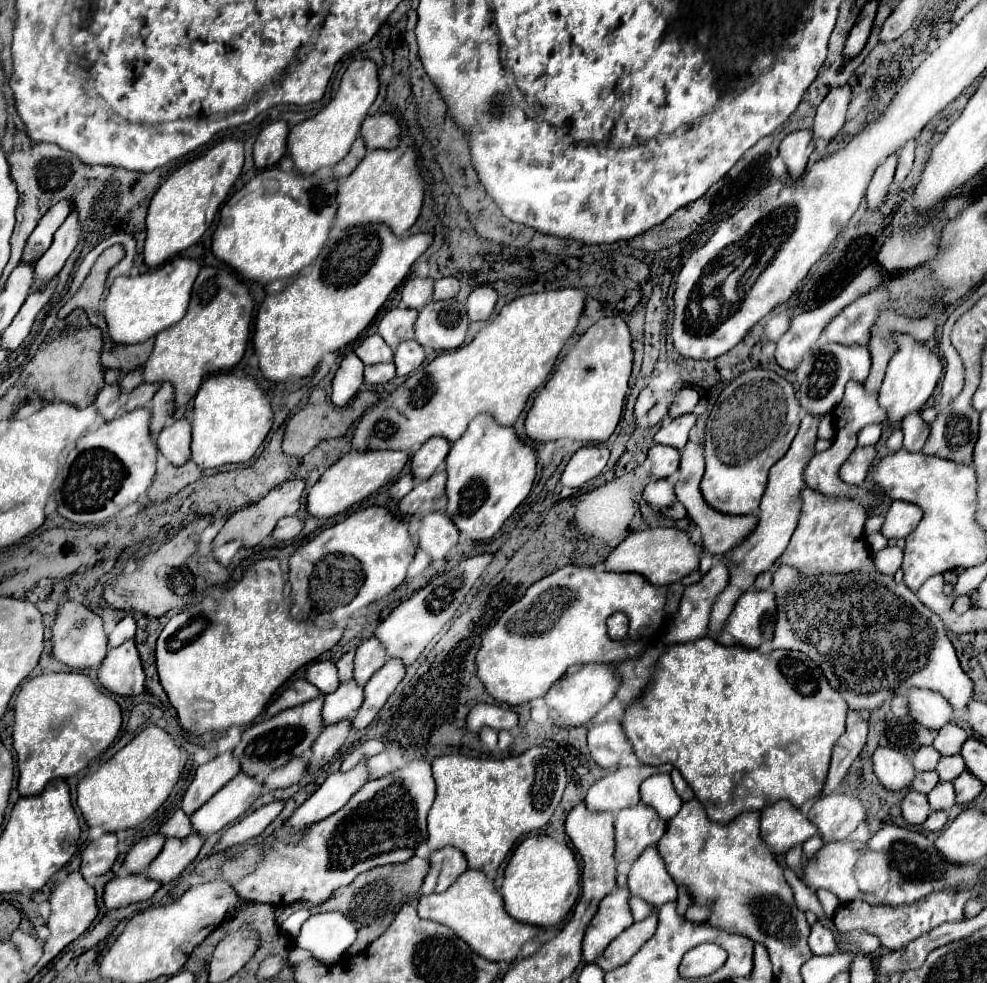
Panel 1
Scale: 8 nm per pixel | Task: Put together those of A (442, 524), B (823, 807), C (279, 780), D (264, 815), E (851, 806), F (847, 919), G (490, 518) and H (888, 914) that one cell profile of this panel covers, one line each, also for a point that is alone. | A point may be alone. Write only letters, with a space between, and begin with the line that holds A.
A
B E
C
D
F H
G

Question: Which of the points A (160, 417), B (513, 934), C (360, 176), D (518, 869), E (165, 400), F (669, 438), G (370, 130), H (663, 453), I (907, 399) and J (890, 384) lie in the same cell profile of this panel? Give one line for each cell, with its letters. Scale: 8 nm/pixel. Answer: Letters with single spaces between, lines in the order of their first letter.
A E
B
C
D
F
G
H
I J

